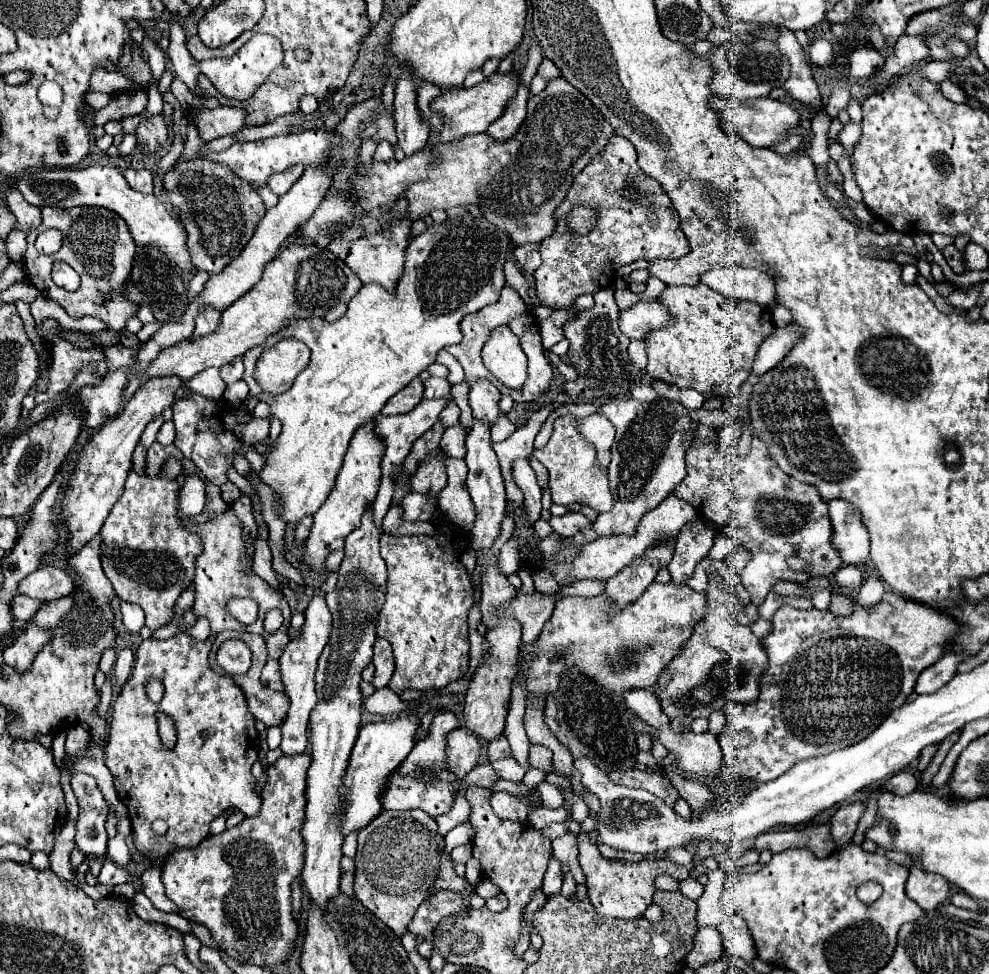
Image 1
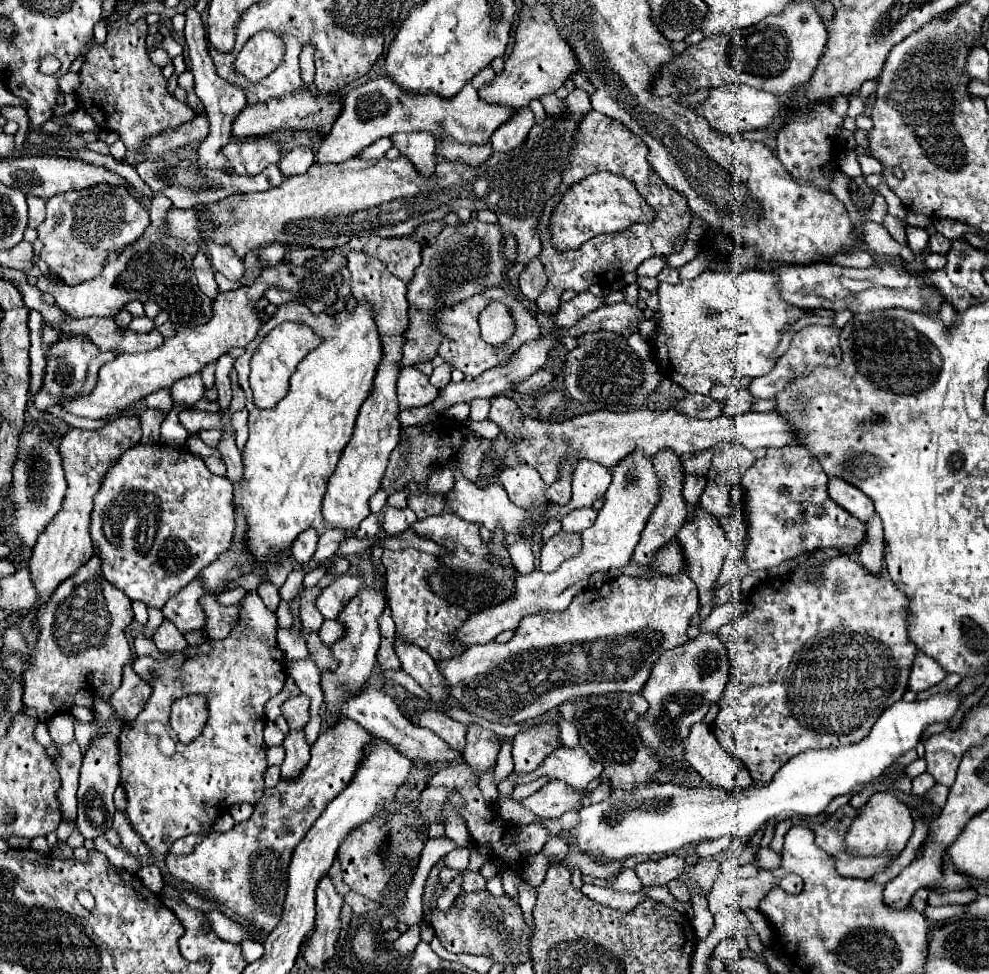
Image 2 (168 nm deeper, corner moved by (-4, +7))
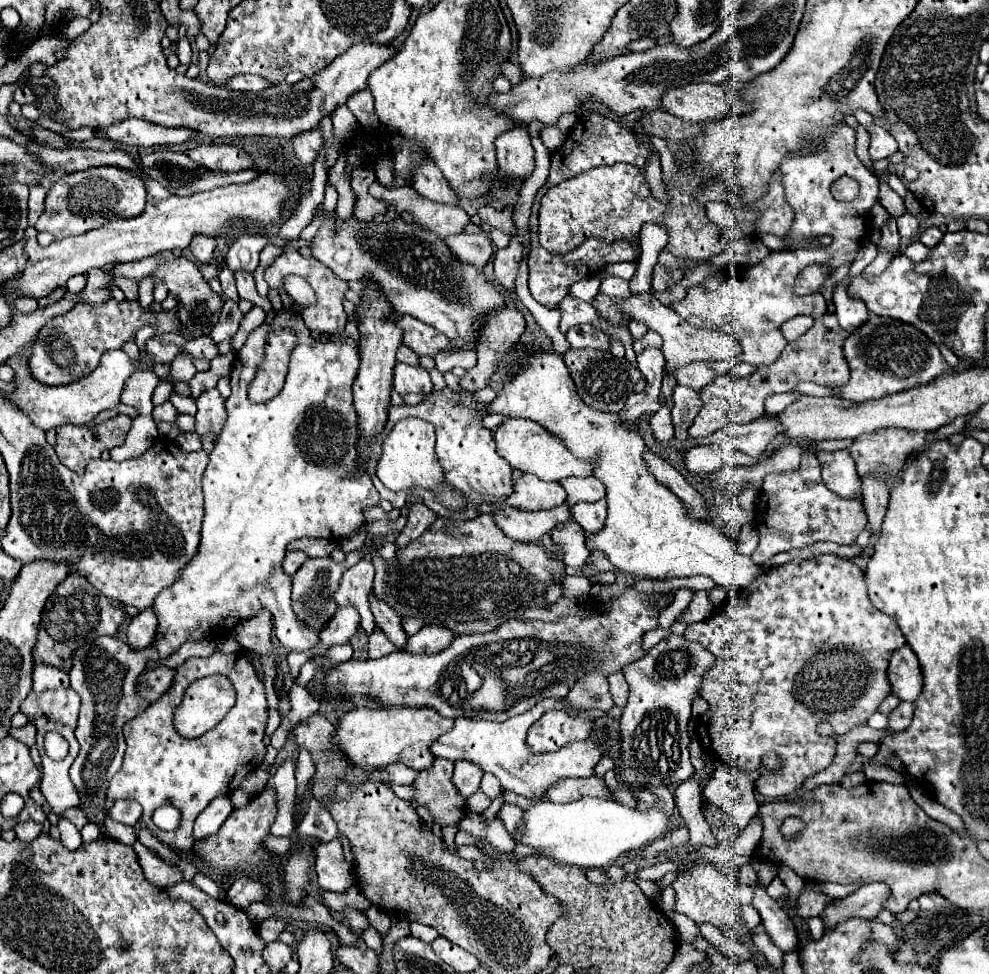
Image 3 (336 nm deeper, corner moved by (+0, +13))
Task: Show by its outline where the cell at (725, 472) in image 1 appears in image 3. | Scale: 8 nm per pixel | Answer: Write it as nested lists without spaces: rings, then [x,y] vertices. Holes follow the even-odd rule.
[[[806,451],[800,467],[784,473],[770,473],[762,481],[762,491],[756,507],[756,527],[760,533],[758,549],[752,553],[752,561],[762,565],[780,551],[792,547],[806,547],[818,541],[834,541],[838,545],[852,545],[856,535],[866,527],[866,513],[862,497],[844,499],[826,489],[820,477],[820,463],[816,453]]]

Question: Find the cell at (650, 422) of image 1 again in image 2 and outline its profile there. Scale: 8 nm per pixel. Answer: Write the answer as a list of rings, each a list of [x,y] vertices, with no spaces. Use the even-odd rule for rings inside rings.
[[[632,453],[622,463],[618,463],[612,469],[612,483],[604,495],[604,507],[598,511],[596,523],[586,529],[582,537],[582,549],[576,557],[564,561],[554,573],[542,573],[540,569],[534,569],[530,575],[518,575],[516,579],[516,595],[508,601],[484,609],[482,613],[476,613],[468,617],[468,623],[456,631],[456,639],[460,645],[484,645],[492,641],[500,629],[516,629],[520,625],[520,619],[524,615],[532,613],[544,613],[544,611],[562,611],[570,605],[570,601],[582,593],[588,585],[588,575],[594,571],[608,571],[612,567],[626,567],[632,559],[634,547],[640,541],[640,533],[656,507],[656,499],[660,495],[660,479],[654,473],[652,459],[644,457],[640,453]]]

